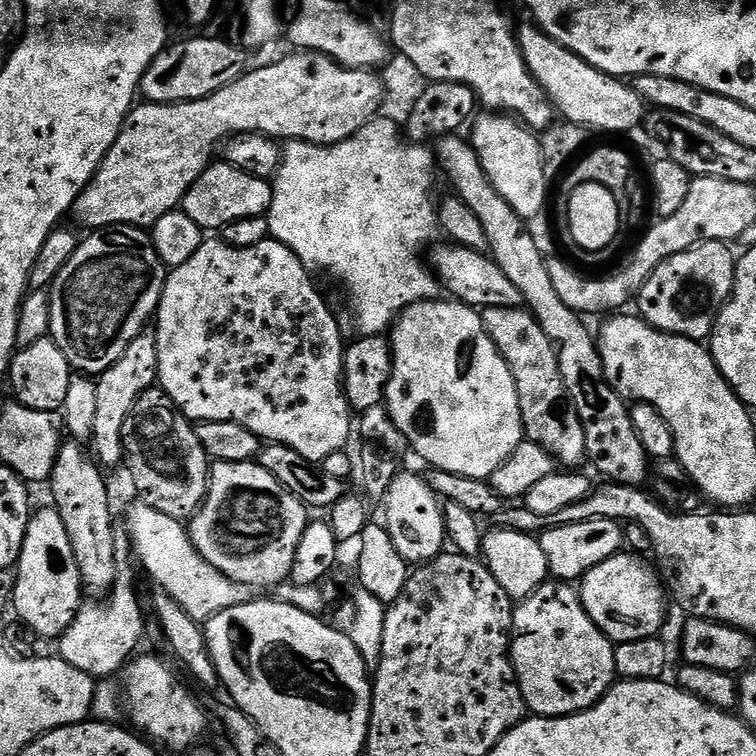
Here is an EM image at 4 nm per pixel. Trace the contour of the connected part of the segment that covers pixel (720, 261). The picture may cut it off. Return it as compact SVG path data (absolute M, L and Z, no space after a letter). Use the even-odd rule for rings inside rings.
M708 240L705 244L696 244L690 250L682 254L674 254L674 258L666 258L650 274L646 286L642 286L638 297L639 315L659 332L669 332L675 336L685 336L691 340L707 341L712 335L712 327L716 324L716 315L724 308L724 303L732 296L732 287L736 277L737 257L732 256L732 252L727 243L718 240Z

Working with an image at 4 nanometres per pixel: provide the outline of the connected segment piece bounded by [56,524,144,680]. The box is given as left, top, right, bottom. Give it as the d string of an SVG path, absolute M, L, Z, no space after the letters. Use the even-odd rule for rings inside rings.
M118 524L114 526L114 554L115 554L115 582L114 586L108 592L108 595L103 597L103 600L91 601L90 605L81 605L78 614L74 618L74 622L63 632L57 639L56 649L60 659L69 662L70 666L74 667L80 673L90 674L95 680L110 678L114 672L119 673L130 660L144 632L144 616L142 608L138 602L138 594L136 592L136 566L134 563L134 549L129 538L128 530L125 525Z

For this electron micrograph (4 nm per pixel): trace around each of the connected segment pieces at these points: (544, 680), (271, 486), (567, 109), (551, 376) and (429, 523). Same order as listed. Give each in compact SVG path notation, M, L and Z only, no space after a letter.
M545 582L538 590L534 590L534 594L530 594L526 599L519 601L515 605L512 614L512 631L510 633L510 655L512 657L512 665L516 671L516 677L520 683L520 689L524 695L529 709L538 716L573 716L576 712L584 712L588 708L593 708L601 698L607 694L609 688L617 683L618 677L616 667L614 666L614 654L616 653L613 642L611 642L606 634L599 630L594 624L583 604L580 601L580 593L571 583L568 582Z
M218 460L211 465L208 474L208 493L204 504L196 511L196 515L191 517L187 530L198 554L210 566L214 566L214 570L253 590L272 590L291 577L294 554L309 523L310 512L306 505L297 496L287 492L274 478L274 474L270 474L258 462L227 464Z
M535 26L518 32L518 49L527 75L536 79L551 100L553 109L559 115L561 112L567 123L581 124L589 130L597 128L600 132L628 132L641 127L646 118L646 105L633 87L624 85L627 83L623 79L598 71Z
M494 306L480 312L484 329L502 358L510 366L510 374L518 390L518 406L527 439L551 454L557 465L576 470L585 463L586 434L574 406L568 401L558 370L556 347L546 338L542 326L523 307Z
M402 470L395 476L394 481L384 492L382 497L386 518L384 525L391 536L391 541L394 542L395 550L409 564L418 566L422 563L427 563L433 560L434 557L441 554L445 549L447 541L447 532L444 526L443 507L441 506L439 497L436 497L432 488L429 487L427 481L422 477L418 477L408 470Z

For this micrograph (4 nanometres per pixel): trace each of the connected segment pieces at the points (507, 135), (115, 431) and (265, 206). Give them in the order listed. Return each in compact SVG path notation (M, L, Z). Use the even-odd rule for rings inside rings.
M480 114L471 121L470 143L478 154L486 178L519 216L538 215L544 208L544 199L550 196L550 177L544 172L539 139L523 123L507 114L484 115L488 116Z
M145 330L126 346L122 358L114 362L104 372L100 373L96 380L98 390L98 403L94 417L94 434L90 441L91 451L95 459L105 469L112 468L116 463L124 460L124 439L122 438L122 426L138 398L147 388L153 387L158 380L158 346L156 345L155 331Z
M220 160L209 165L195 180L184 196L180 208L201 231L210 232L222 230L230 222L240 221L242 218L267 215L271 201L272 186L268 180L254 178L253 175Z

